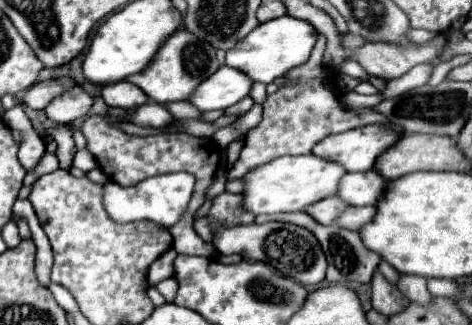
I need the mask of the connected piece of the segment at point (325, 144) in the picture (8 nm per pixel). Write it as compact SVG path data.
M367 124L325 138L317 144L317 148L313 148L313 154L327 160L337 160L347 168L347 172L363 172L371 170L385 148L389 150L401 136L401 132L393 132L383 124Z

